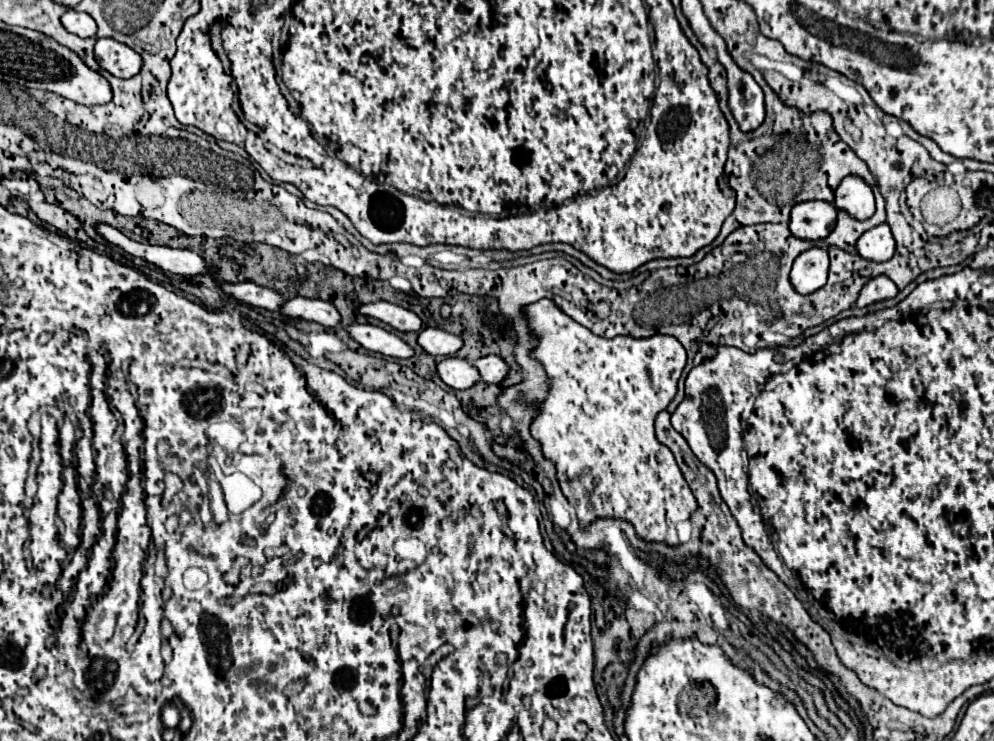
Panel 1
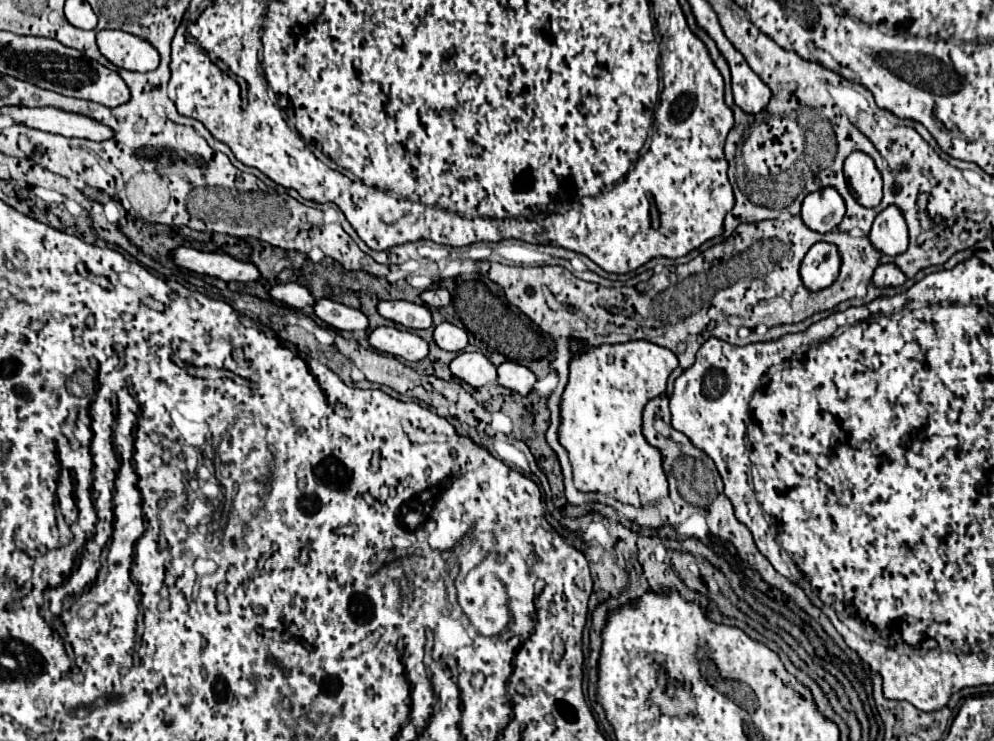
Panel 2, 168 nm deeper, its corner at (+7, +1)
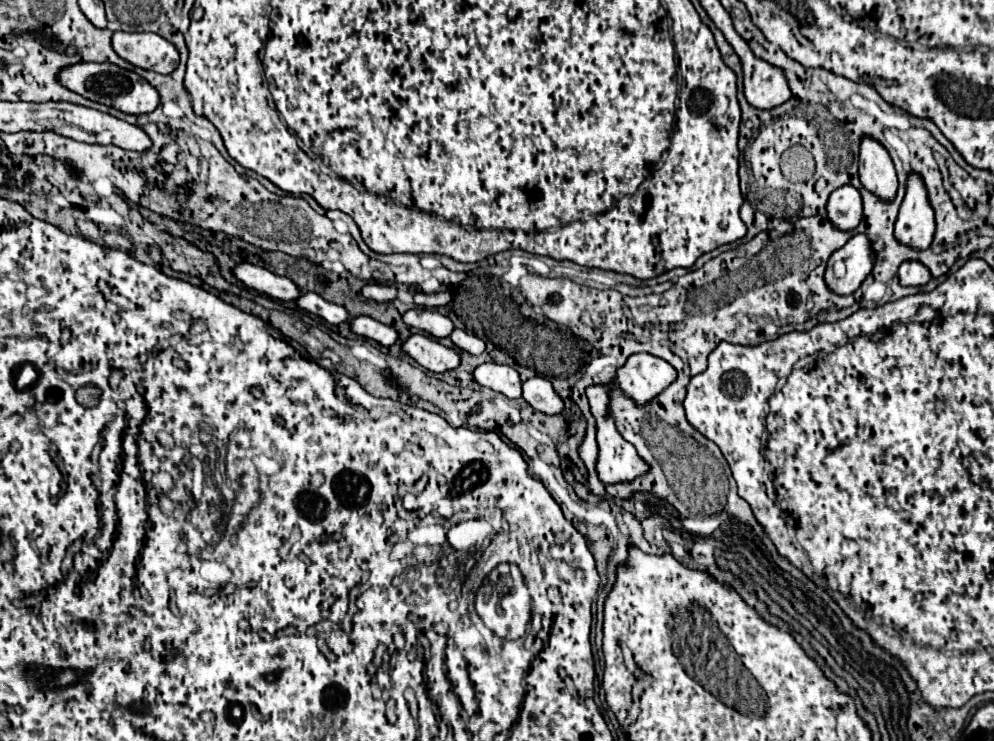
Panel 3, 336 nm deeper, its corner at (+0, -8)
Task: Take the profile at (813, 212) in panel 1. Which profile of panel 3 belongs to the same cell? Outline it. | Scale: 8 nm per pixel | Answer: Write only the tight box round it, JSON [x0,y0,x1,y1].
[826,186,862,232]

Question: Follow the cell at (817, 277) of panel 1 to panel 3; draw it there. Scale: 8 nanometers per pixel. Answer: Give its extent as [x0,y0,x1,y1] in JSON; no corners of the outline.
[824,234,872,294]

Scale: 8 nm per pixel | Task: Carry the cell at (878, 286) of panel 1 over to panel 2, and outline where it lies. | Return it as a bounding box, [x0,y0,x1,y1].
[873,263,907,287]

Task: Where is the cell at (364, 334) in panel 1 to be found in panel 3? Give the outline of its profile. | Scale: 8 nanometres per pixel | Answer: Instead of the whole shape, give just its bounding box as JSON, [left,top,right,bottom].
[402,334,460,372]

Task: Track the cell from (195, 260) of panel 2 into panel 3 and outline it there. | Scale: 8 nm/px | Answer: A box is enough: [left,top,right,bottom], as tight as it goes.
[232,264,300,300]

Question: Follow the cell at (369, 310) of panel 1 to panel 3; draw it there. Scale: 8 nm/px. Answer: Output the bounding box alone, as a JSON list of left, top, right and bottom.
[402,308,454,338]

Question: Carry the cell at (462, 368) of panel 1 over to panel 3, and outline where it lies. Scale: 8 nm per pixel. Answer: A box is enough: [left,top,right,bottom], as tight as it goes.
[472,362,522,398]

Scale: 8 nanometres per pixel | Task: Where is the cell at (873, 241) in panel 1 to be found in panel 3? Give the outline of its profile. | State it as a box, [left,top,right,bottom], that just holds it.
[894,176,934,250]

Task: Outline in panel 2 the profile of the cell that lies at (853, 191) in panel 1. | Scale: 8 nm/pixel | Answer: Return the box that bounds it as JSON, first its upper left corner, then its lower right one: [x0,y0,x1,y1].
[845,151,883,207]

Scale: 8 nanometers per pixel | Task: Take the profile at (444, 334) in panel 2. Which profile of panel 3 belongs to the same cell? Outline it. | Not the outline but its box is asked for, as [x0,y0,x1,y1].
[450,328,486,356]

